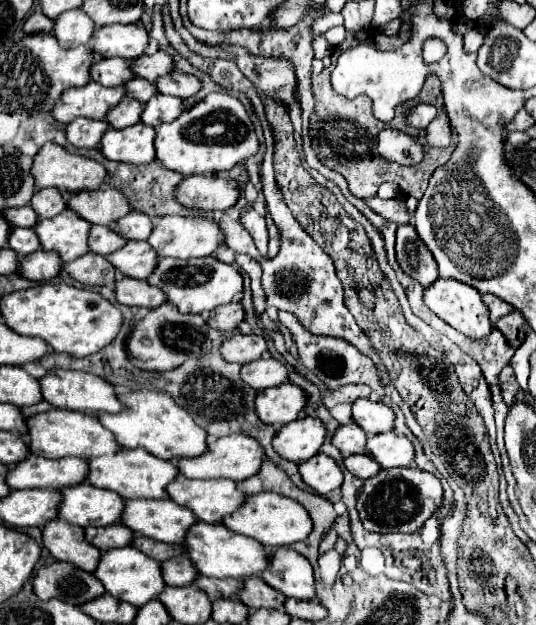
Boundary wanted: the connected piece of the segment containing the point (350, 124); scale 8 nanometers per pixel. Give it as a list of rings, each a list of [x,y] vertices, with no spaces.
[[[350,38],[350,40],[346,40],[344,44],[340,44],[331,55],[332,63],[330,66],[324,68],[320,74],[312,74],[312,90],[314,90],[316,100],[318,100],[318,106],[316,106],[318,122],[312,122],[312,124],[310,124],[312,146],[314,146],[316,154],[318,154],[318,158],[320,158],[328,168],[338,170],[338,172],[348,180],[350,190],[352,190],[354,196],[358,196],[358,198],[370,198],[370,196],[374,196],[374,194],[378,192],[378,186],[380,186],[382,182],[394,182],[394,184],[400,186],[400,190],[402,190],[406,196],[414,196],[414,198],[420,200],[422,194],[424,194],[424,190],[426,190],[426,186],[428,186],[428,178],[432,176],[432,172],[434,172],[438,166],[442,166],[442,164],[448,162],[448,158],[450,158],[450,154],[452,154],[452,148],[430,148],[430,146],[426,144],[426,140],[424,140],[426,132],[418,132],[418,134],[414,134],[414,138],[420,138],[420,140],[416,140],[416,142],[424,146],[424,158],[422,158],[422,162],[418,162],[418,164],[414,164],[414,166],[400,166],[400,164],[392,164],[392,162],[384,160],[384,158],[378,154],[378,150],[376,150],[376,136],[378,136],[378,132],[385,128],[400,130],[400,128],[394,128],[394,119],[392,122],[380,122],[380,120],[374,118],[374,114],[372,114],[372,100],[368,100],[368,96],[356,96],[356,98],[348,100],[348,98],[344,98],[344,96],[336,94],[334,88],[332,88],[332,84],[330,84],[330,74],[332,74],[336,66],[340,52],[346,50],[346,46],[350,48],[350,46],[356,44],[356,42],[360,44],[362,38]]]

